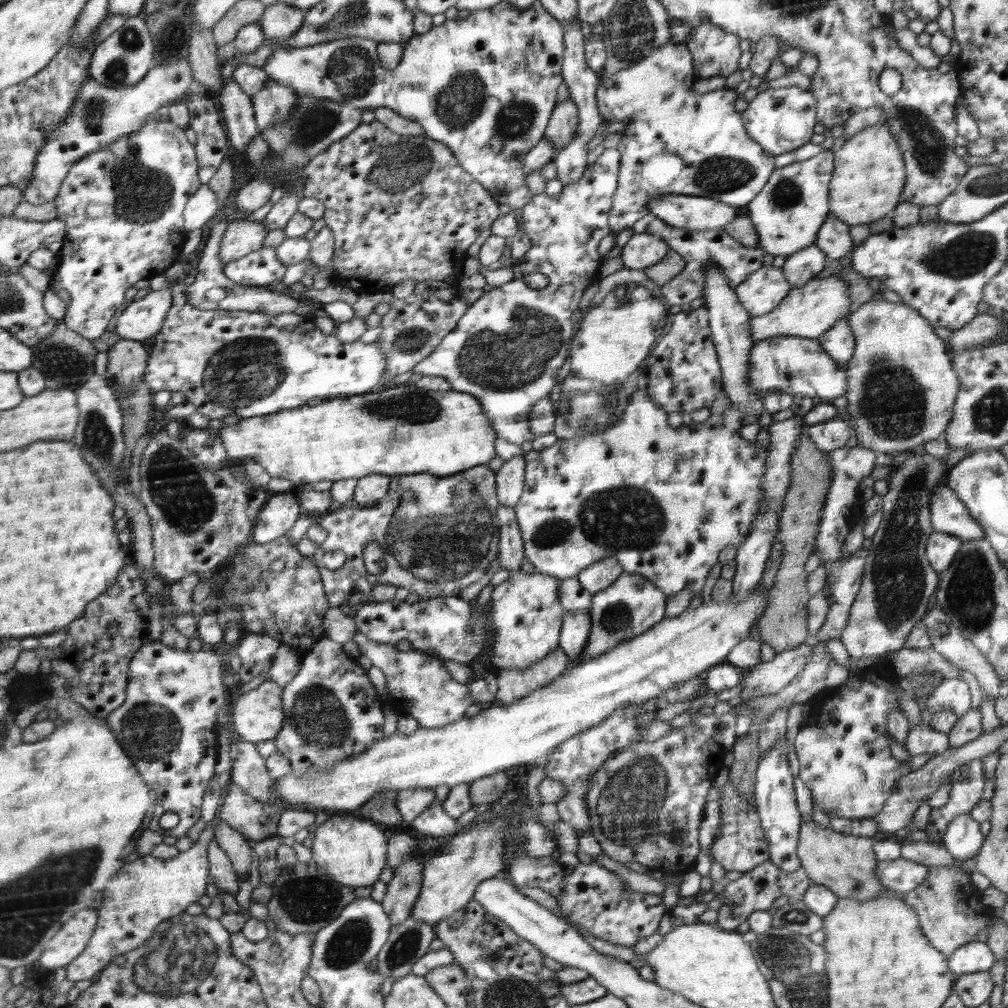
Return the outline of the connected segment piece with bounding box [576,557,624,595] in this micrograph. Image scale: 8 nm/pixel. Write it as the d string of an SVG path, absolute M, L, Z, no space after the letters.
M610 557L586 567L576 577L580 586L593 595L612 586L623 573L624 568L620 562L616 558Z

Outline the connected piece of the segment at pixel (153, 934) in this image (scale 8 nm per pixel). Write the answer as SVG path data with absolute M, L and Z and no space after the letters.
M216 819L207 823L200 839L194 846L181 853L173 859L156 858L156 856L140 856L129 864L123 864L121 872L110 882L107 888L105 901L99 910L101 922L98 924L97 932L90 942L89 948L79 956L67 969L67 978L74 982L90 980L98 974L102 974L110 964L114 963L116 958L138 952L140 950L150 950L149 943L153 939L159 938L159 928L166 921L174 919L176 916L186 913L186 910L200 902L200 898L208 895L209 885L211 884L212 865L210 860L210 844L214 842L217 835L217 825L220 820Z

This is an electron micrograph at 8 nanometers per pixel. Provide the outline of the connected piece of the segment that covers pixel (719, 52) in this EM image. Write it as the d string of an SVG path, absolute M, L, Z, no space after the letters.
M712 23L696 25L685 45L693 56L698 79L728 77L738 68L738 36Z

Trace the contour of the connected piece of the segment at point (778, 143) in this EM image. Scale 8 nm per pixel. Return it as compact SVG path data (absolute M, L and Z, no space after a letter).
M798 86L768 88L759 92L742 111L746 132L761 144L766 153L774 157L796 151L806 142L810 143L810 136L815 133L812 128L816 126L817 119L816 99L810 91L802 90Z

